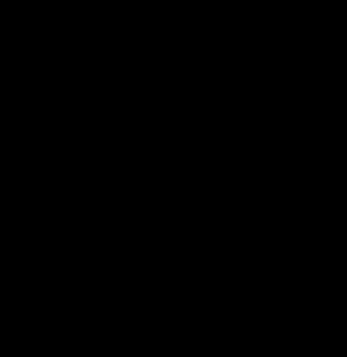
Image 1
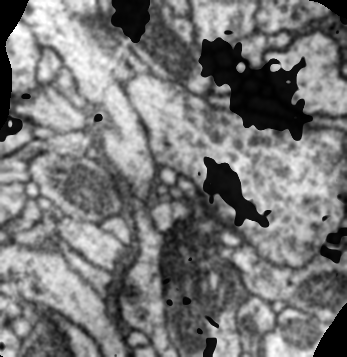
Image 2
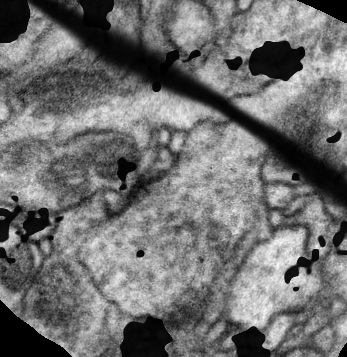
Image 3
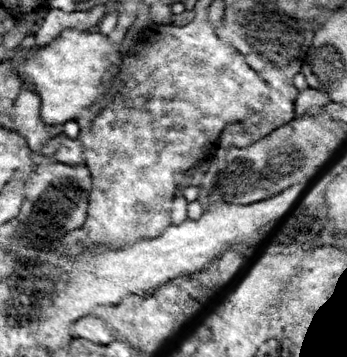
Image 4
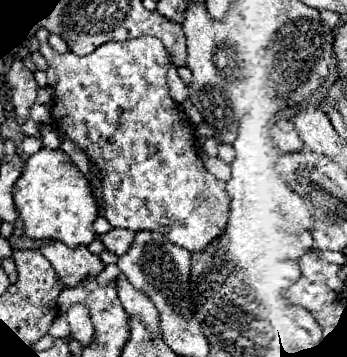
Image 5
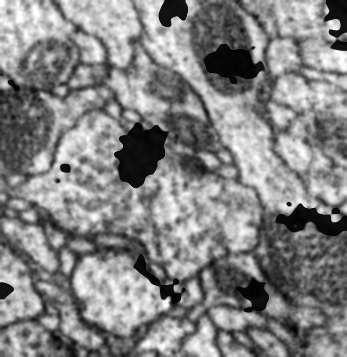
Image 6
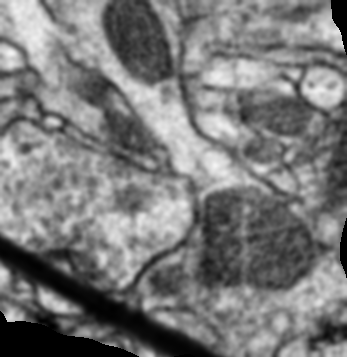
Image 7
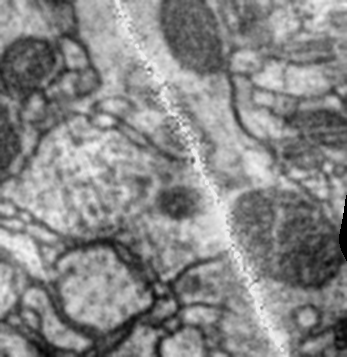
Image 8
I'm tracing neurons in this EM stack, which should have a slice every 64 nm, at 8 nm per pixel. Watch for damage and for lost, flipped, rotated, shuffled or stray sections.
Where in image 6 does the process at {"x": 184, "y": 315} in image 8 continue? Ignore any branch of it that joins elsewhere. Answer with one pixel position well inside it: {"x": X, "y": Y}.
{"x": 232, "y": 321}

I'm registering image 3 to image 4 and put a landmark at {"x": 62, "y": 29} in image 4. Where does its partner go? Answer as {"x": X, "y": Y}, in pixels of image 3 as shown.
{"x": 266, "y": 328}

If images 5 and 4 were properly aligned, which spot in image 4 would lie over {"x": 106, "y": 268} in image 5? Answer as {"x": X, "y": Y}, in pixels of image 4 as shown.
{"x": 35, "y": 151}

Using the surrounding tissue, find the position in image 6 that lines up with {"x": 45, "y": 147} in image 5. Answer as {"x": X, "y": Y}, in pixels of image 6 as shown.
{"x": 76, "y": 265}

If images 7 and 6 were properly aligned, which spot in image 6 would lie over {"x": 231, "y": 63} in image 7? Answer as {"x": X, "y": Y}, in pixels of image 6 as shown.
{"x": 313, "y": 86}

